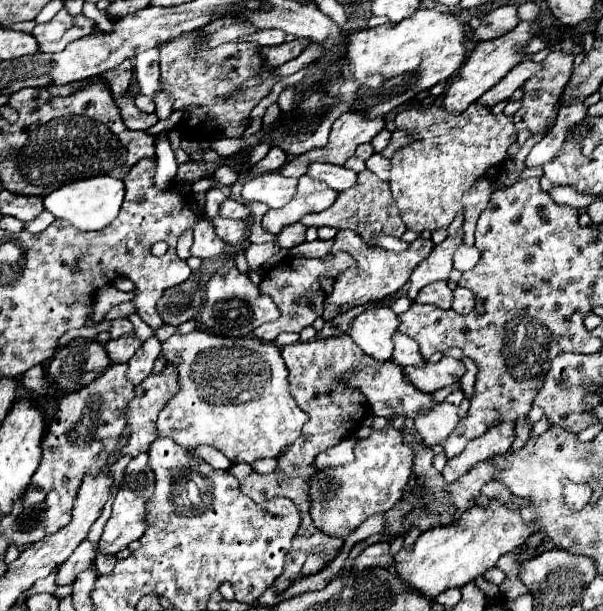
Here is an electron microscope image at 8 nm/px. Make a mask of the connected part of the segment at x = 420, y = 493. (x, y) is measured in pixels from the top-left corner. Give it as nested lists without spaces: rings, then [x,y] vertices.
[[[404,433],[404,441],[414,449],[414,469],[410,475],[410,481],[406,485],[406,491],[402,495],[402,501],[398,501],[398,505],[394,505],[394,509],[390,509],[390,513],[386,515],[386,525],[390,527],[390,531],[394,535],[400,535],[404,531],[404,527],[420,527],[422,531],[428,531],[432,527],[438,525],[448,525],[452,521],[458,519],[458,515],[466,513],[468,509],[472,509],[476,505],[476,497],[480,495],[480,489],[484,483],[492,481],[498,473],[498,465],[494,465],[494,461],[482,461],[478,465],[474,465],[470,469],[470,473],[466,473],[464,477],[460,477],[456,483],[446,483],[442,479],[442,473],[438,473],[432,465],[434,453],[430,447],[422,445],[418,435],[408,435]]]

